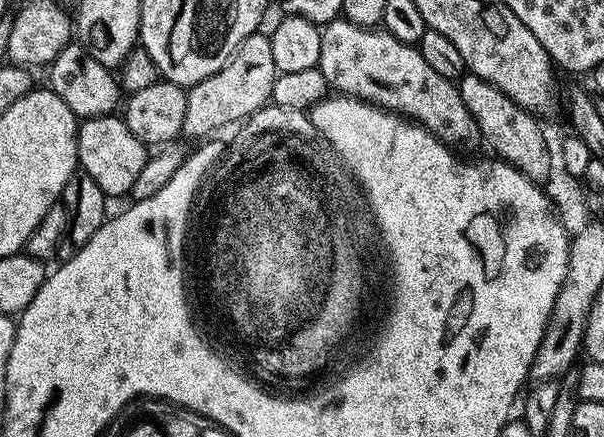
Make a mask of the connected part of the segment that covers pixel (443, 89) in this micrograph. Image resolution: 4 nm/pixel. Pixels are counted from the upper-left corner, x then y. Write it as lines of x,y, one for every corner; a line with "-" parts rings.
346,19
327,22
321,29
321,59
317,67
336,94
360,98
414,119
452,150
480,144
479,128
461,99
458,84
437,75
414,44
401,42
382,28
355,25

